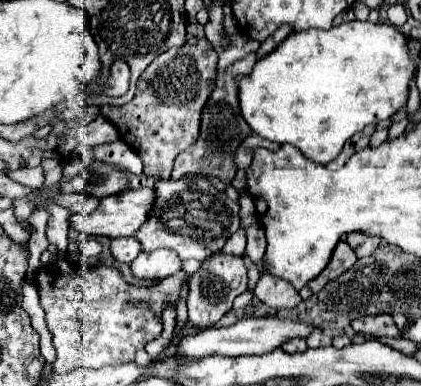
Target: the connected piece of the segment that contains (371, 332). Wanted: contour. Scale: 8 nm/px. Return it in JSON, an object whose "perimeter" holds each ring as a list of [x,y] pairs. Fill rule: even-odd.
{"perimeter":[[[377,314],[377,316],[357,318],[357,320],[351,322],[351,326],[357,334],[369,336],[369,338],[381,338],[381,336],[399,338],[401,336],[401,330],[395,326],[391,314]]]}

